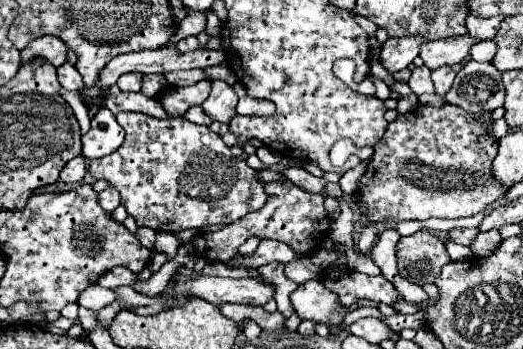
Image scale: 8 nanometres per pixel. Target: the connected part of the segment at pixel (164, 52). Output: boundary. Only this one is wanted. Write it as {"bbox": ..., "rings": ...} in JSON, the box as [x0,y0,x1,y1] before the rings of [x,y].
{"bbox":[85,45,226,99],"rings":[[[163,45],[163,47],[157,47],[157,49],[145,49],[145,51],[135,51],[135,53],[125,53],[125,55],[117,55],[115,59],[111,59],[105,69],[101,71],[101,77],[95,85],[93,91],[85,93],[87,99],[89,97],[97,97],[97,95],[103,95],[103,91],[107,91],[111,85],[117,83],[117,79],[123,75],[123,73],[129,73],[129,71],[139,71],[139,73],[169,73],[169,71],[175,71],[175,69],[204,69],[209,66],[219,65],[226,58],[223,50],[207,51],[207,49],[195,49],[195,51],[189,51],[189,53],[179,53],[175,49],[175,45]]]}

